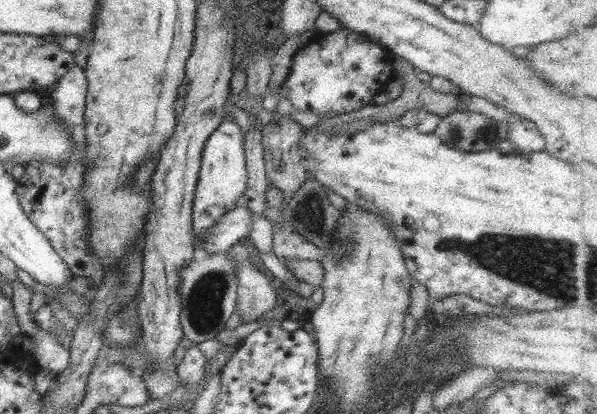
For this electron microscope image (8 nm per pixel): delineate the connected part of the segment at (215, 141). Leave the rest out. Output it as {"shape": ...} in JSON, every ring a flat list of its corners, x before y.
{"shape":[[223,120,204,142,190,214,194,236,204,234,228,210,236,206,236,202,245,190,246,180,241,131,239,131,239,127,233,120,231,122]]}

